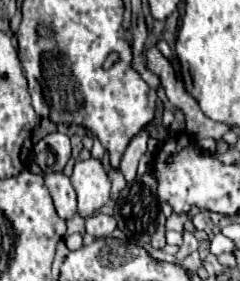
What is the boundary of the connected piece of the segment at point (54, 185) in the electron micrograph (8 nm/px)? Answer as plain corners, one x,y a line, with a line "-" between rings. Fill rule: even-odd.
34,162
30,164
30,170
44,178
46,188
52,194
52,200
54,200
58,216
64,218
64,220
70,220
76,214
76,192
72,188
70,178
64,172
50,172
50,174
42,172
38,168
38,164
34,164

